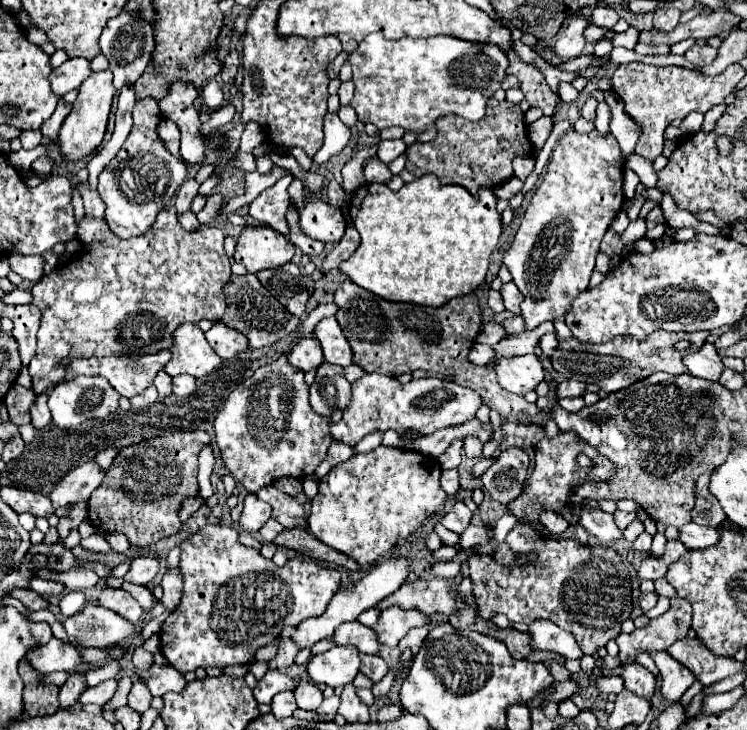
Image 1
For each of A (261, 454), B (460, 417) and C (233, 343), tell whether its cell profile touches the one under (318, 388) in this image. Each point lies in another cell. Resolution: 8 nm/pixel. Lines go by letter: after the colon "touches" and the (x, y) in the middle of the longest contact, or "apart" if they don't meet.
A: touches (313, 409)
B: touches (350, 397)
C: apart

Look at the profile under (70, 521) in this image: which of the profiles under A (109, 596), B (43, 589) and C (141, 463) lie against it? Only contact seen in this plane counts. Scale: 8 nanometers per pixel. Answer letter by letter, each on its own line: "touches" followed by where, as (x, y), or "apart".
A: apart
B: apart
C: touches (86, 510)

